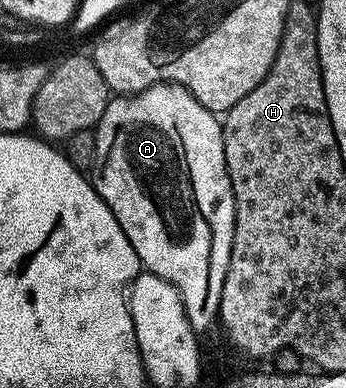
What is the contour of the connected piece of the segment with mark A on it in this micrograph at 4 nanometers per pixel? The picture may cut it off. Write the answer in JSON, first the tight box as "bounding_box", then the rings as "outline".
{"bounding_box":[95,84,237,334],"outline":[[[156,84],[145,92],[121,94],[110,99],[106,112],[98,121],[98,149],[109,148],[99,164],[101,177],[95,180],[97,193],[107,202],[111,214],[123,226],[127,242],[135,246],[146,272],[154,272],[177,288],[189,325],[201,334],[216,325],[221,310],[223,282],[231,262],[233,231],[237,207],[233,186],[225,165],[223,124],[214,113],[203,107],[193,95],[178,84]]]}

